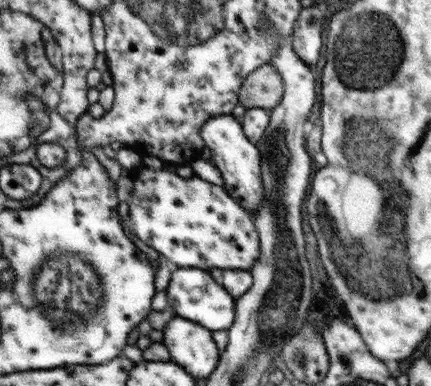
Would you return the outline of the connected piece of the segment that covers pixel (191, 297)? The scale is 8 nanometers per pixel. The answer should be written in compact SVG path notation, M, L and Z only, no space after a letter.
M174 268L167 291L168 307L175 315L213 330L228 330L234 324L236 300L218 282L215 282L208 271L198 268Z

